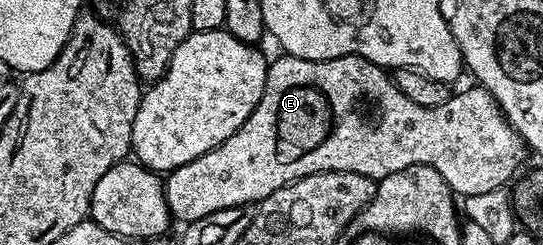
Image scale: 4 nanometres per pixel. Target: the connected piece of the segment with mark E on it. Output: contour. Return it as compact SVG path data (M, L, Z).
M281 55L281 58L274 65L272 62L266 68L265 90L255 107L255 111L251 111L251 115L246 121L223 143L219 143L214 149L207 151L201 157L197 157L191 163L172 170L164 178L169 216L174 222L188 223L203 219L215 211L223 211L227 207L239 207L240 205L249 207L267 199L267 195L279 191L279 187L290 185L291 182L303 179L307 175L315 175L323 171L351 171L359 175L380 179L391 175L395 171L403 171L412 165L426 165L427 167L435 167L435 171L439 171L439 175L443 175L443 179L447 179L447 183L453 188L454 194L460 195L462 198L471 195L483 195L483 191L495 191L508 186L514 180L513 172L520 167L521 160L524 159L525 153L527 154L527 146L506 119L505 112L497 106L497 100L483 88L472 88L465 89L462 93L454 92L447 99L447 103L439 103L435 107L419 107L419 103L411 103L411 99L407 99L407 95L403 95L403 91L399 91L399 87L394 83L392 76L382 66L362 57L356 55L337 56L335 59L327 59L326 61L312 61L302 57Z

